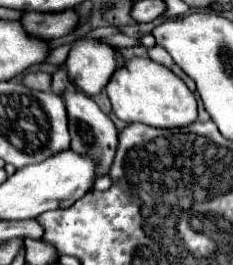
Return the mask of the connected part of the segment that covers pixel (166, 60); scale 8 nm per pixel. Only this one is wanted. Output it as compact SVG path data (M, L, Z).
M153 46L153 48L149 48L149 58L155 60L155 62L159 62L159 64L163 64L163 66L167 66L171 72L175 72L175 74L187 84L187 76L183 76L183 72L179 72L179 68L175 68L173 58L171 58L161 46Z

